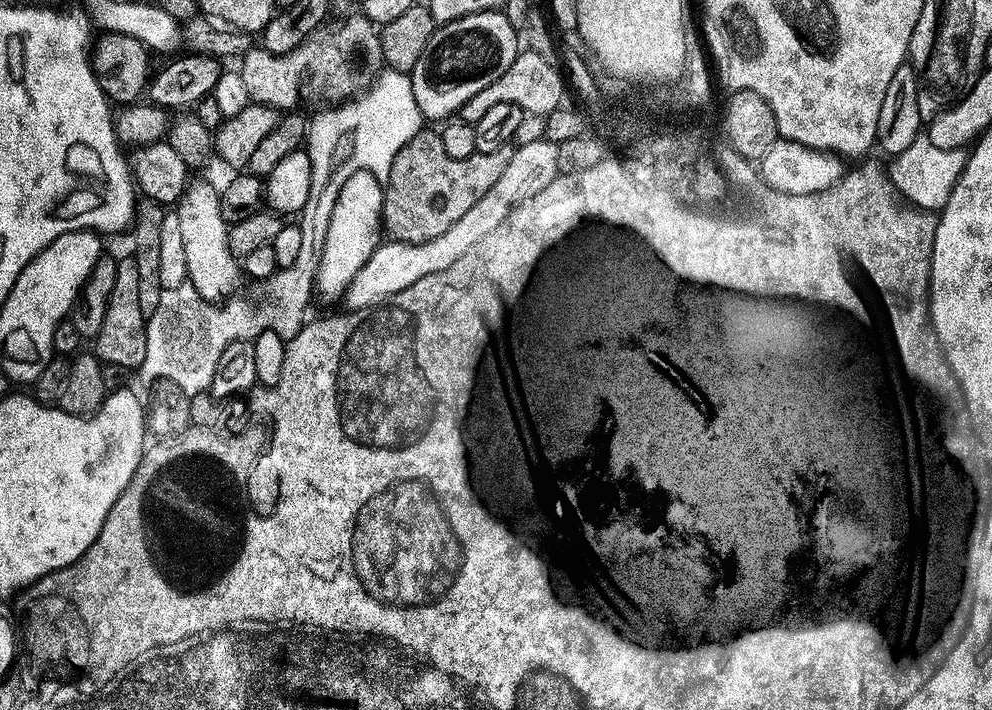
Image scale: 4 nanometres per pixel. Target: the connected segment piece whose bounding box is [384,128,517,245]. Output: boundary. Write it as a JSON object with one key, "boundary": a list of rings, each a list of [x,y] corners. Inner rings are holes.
{"boundary":[[[425,128],[414,139],[398,152],[391,167],[391,176],[386,182],[384,196],[384,232],[391,243],[404,245],[424,245],[442,238],[454,224],[458,224],[474,206],[500,180],[516,154],[513,143],[503,143],[494,153],[476,153],[472,157],[460,161],[448,155],[444,140],[439,131]]]}

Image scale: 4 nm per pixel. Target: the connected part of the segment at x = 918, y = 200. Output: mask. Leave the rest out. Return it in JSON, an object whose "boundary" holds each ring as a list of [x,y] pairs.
{"boundary":[[[922,132],[906,153],[895,157],[888,168],[889,181],[897,193],[910,204],[924,211],[940,212],[948,204],[964,173],[970,155],[967,147],[958,150],[940,150],[931,135]]]}

